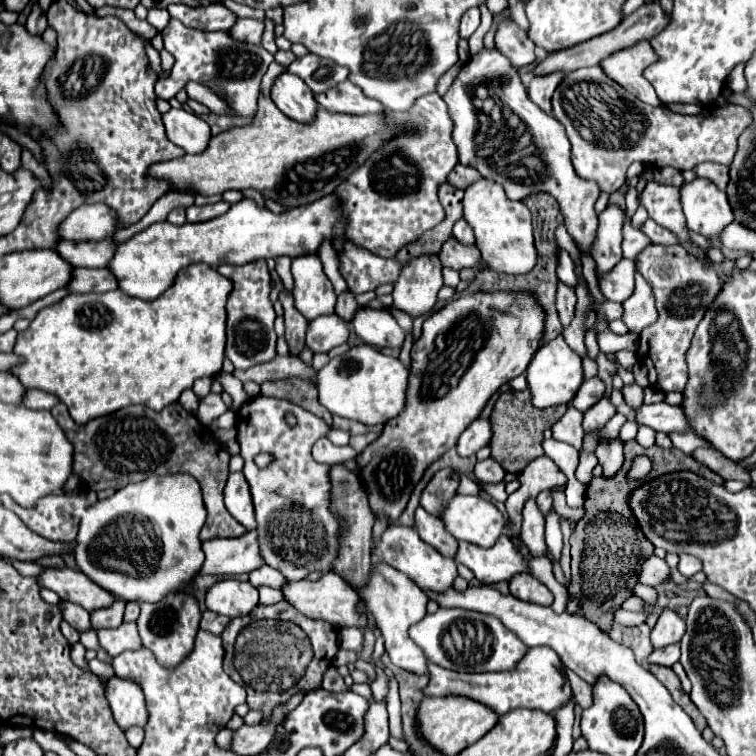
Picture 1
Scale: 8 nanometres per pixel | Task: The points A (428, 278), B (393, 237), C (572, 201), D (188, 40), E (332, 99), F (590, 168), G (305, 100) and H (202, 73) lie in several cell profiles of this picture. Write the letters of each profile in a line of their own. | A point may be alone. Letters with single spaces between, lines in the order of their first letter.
A
B
C
D H
E
F
G

